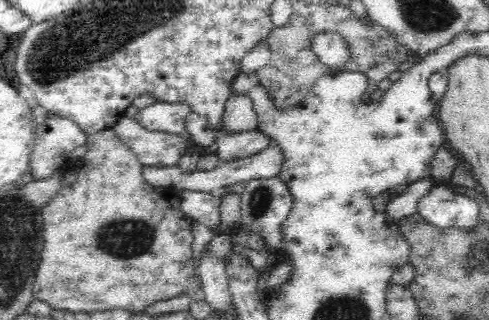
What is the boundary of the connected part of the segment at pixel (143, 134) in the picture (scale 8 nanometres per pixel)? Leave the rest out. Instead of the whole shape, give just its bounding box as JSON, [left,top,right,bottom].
[112,116,188,167]

